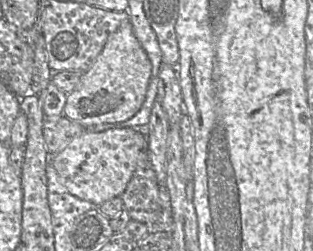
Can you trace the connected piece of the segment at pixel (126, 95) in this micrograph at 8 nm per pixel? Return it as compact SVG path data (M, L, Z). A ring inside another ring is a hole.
M124 21L117 31L109 36L103 50L91 68L83 72L75 90L67 95L64 115L85 127L129 120L140 110L145 100L151 75L151 62L133 33L131 21Z

